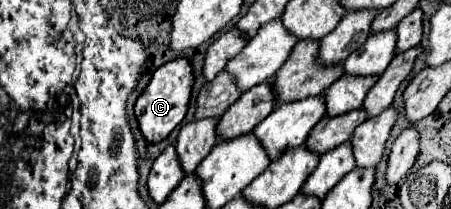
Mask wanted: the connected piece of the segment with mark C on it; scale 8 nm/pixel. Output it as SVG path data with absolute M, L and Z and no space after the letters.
M174 58L152 74L148 88L142 92L134 108L140 130L148 142L164 140L184 120L188 112L192 86L194 86L194 74L192 74L192 64L188 58Z

